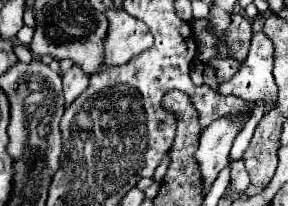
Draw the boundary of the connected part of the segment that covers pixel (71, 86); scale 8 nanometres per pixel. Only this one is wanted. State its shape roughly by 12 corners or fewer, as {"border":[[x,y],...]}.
{"border":[[73,65],[63,73],[65,105],[89,85],[89,75]]}

